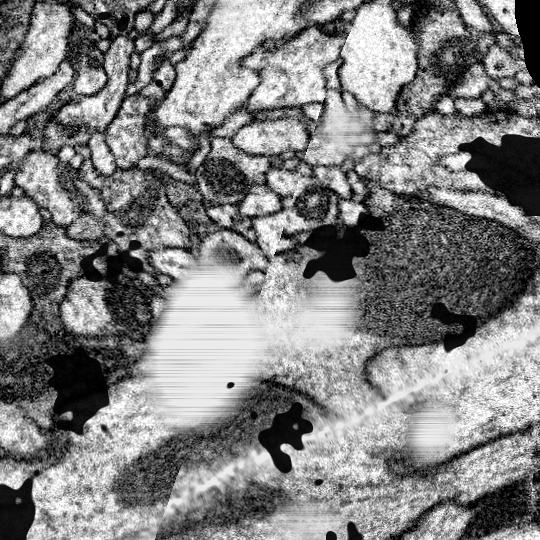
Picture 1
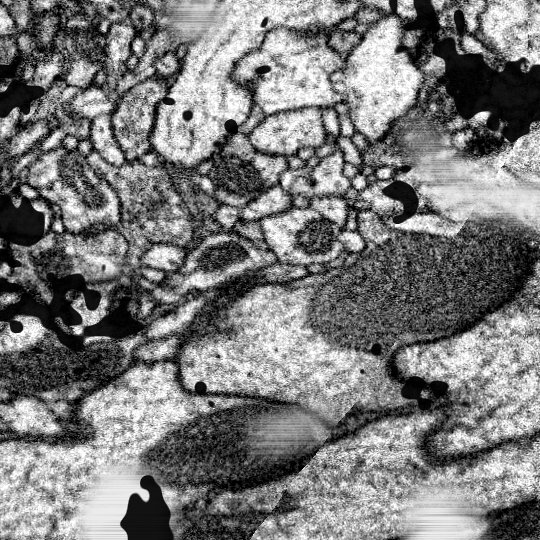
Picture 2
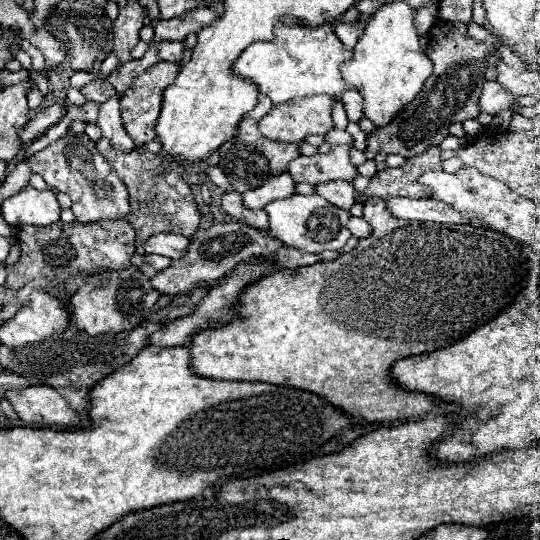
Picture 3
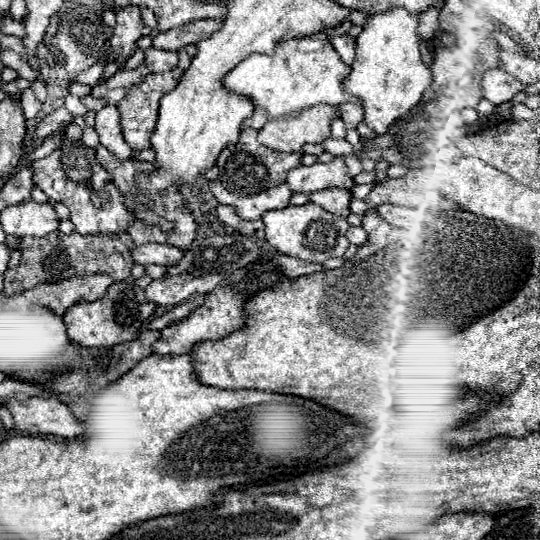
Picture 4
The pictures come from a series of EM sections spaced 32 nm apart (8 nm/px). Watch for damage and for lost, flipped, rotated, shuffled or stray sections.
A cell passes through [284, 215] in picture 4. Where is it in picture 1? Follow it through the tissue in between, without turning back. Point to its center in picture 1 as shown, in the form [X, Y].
[298, 204]

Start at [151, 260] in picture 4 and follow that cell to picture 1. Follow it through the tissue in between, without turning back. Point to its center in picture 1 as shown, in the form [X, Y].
[180, 265]

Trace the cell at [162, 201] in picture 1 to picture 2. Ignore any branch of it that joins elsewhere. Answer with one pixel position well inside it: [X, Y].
[152, 212]

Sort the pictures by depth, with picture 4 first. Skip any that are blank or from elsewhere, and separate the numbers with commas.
4, 3, 2, 1

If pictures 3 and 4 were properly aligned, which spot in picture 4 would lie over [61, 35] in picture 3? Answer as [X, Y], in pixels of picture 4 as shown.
[59, 45]

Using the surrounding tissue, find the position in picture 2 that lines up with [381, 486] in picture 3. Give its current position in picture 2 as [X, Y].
[388, 474]

